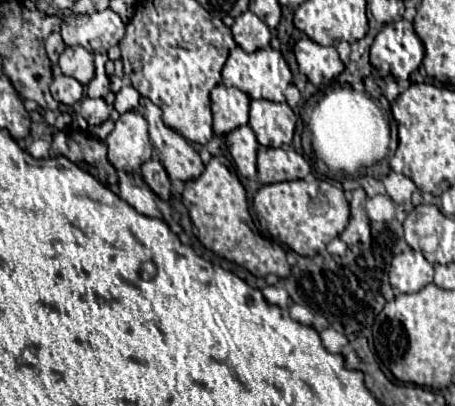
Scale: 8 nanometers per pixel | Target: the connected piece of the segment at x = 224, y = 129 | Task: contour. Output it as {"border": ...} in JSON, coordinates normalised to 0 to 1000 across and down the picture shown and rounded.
{"border":[[[477,209],[464,224],[464,273],[468,273],[468,325],[499,333],[516,313],[543,308],[547,298],[547,234],[516,214]]]}

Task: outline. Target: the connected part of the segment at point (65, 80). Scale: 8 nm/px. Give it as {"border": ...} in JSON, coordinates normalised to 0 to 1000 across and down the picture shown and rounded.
{"border":[[[121,175],[116,204],[112,204],[112,234],[121,249],[138,259],[165,259],[169,249],[182,244],[182,209],[160,190],[147,190],[134,175]]]}

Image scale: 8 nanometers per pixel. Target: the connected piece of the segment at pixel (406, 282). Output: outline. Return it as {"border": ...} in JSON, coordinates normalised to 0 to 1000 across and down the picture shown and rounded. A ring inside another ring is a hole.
{"border":[[[886,618],[859,643],[855,692],[881,722],[912,722],[952,692],[952,648],[925,618]]]}

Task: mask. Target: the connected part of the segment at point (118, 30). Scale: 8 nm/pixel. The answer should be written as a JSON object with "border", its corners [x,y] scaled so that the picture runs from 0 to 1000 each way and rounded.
{"border":[[[244,22],[196,37],[152,37],[134,52],[134,91],[147,116],[182,111],[200,131],[235,131],[275,86],[275,62]]]}

